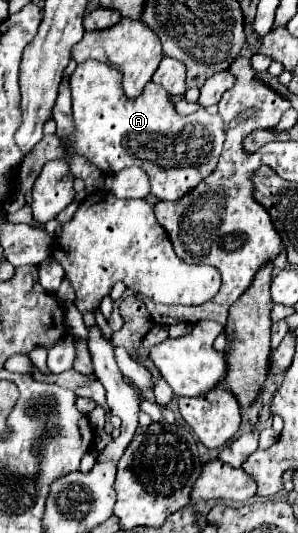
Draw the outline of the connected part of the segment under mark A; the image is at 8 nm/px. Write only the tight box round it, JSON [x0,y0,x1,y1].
[67,60,223,200]

